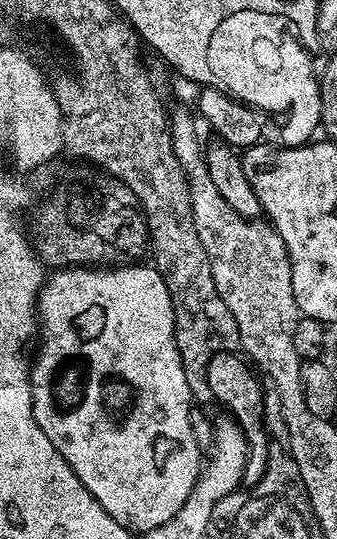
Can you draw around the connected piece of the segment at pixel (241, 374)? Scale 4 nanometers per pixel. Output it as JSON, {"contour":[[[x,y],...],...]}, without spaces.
{"contour":[[[225,350],[215,353],[209,357],[205,368],[213,400],[216,403],[221,402],[228,409],[226,411],[235,418],[246,437],[248,458],[240,485],[244,489],[246,487],[248,490],[256,489],[260,480],[268,475],[269,448],[271,449],[271,441],[264,426],[264,401],[260,379],[258,375],[256,378],[256,371],[252,365],[236,351]]]}

